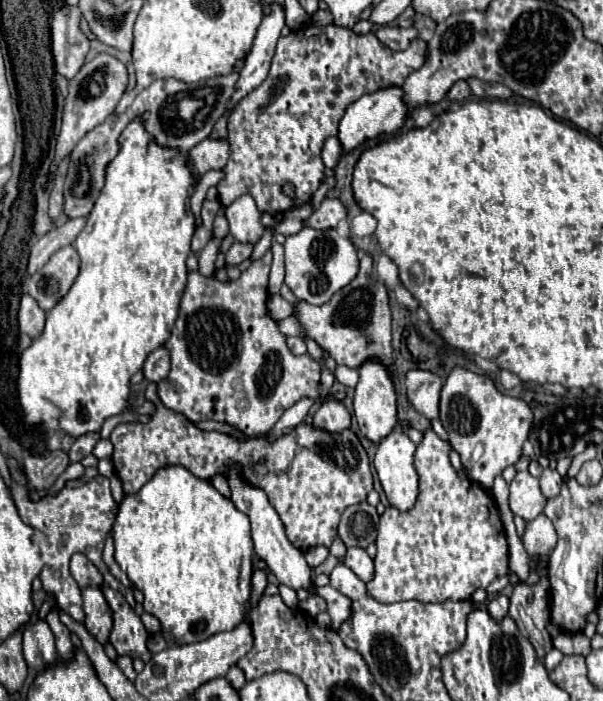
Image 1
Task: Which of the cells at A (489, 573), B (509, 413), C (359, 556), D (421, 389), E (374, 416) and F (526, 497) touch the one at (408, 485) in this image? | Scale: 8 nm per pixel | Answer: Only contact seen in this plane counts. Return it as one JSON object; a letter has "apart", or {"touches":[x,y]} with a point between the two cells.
{"A":{"touches":[417,485]},"B":"apart","C":"apart","D":"apart","E":{"touches":[385,435]},"F":"apart"}

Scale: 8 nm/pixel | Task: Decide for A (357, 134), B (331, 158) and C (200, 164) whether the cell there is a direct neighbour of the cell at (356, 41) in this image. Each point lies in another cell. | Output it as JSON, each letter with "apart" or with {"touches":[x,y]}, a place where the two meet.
{"A":{"touches":[360,97]},"B":{"touches":[322,149]},"C":{"touches":[229,151]}}

